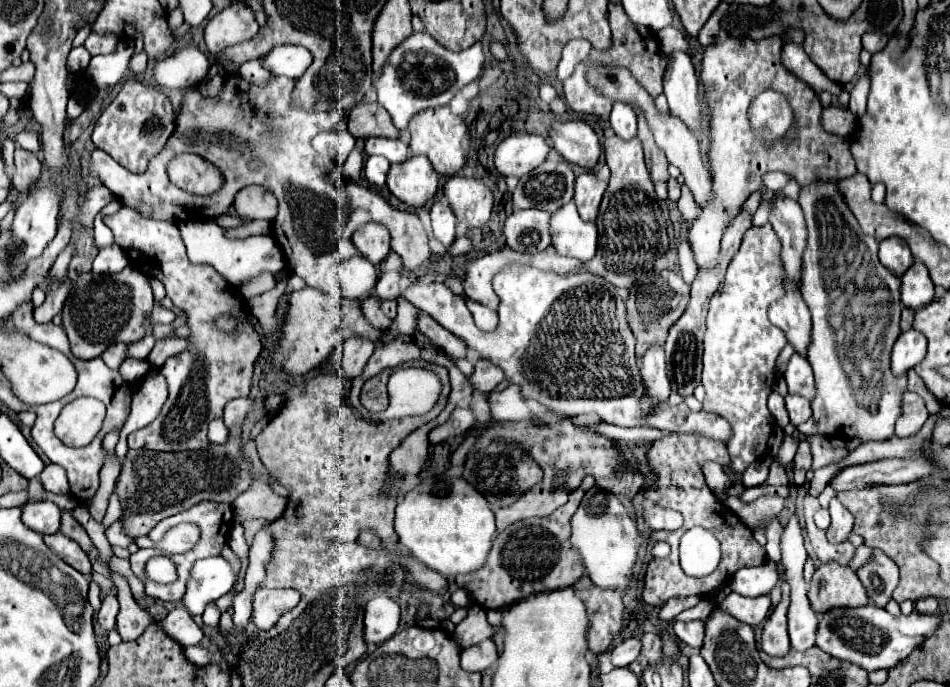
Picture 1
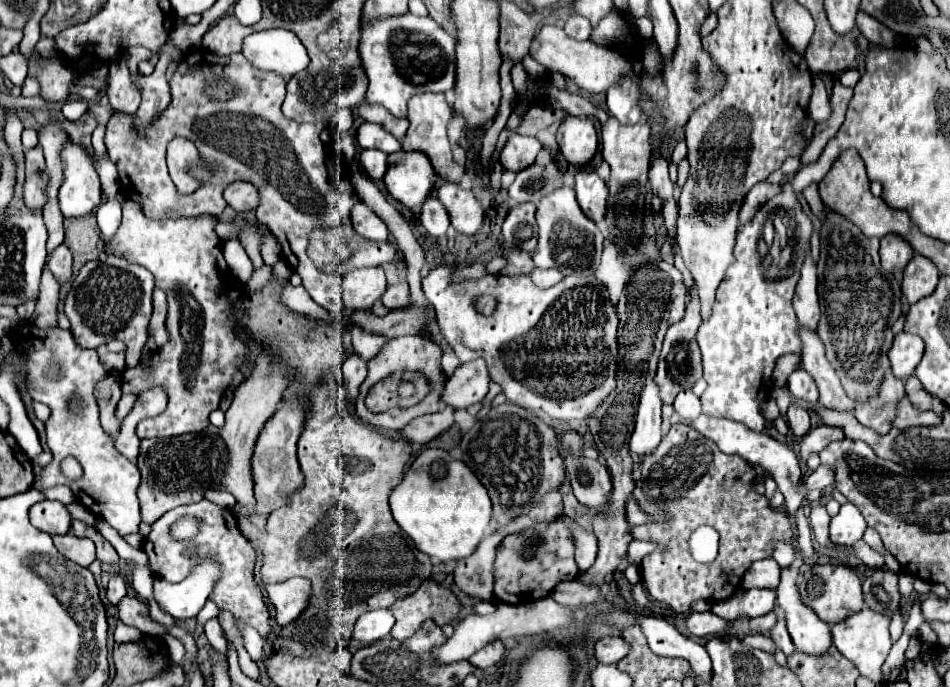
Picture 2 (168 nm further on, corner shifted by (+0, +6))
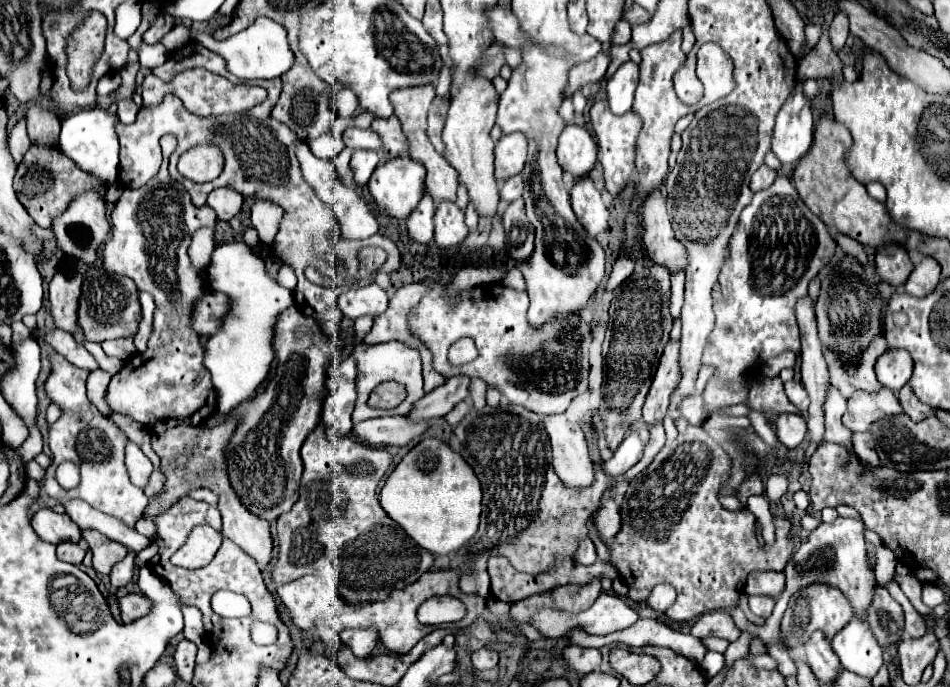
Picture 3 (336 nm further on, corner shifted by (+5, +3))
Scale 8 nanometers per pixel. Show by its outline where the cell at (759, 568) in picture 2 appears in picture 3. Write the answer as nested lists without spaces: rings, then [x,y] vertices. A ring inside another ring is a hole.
[[[755,571],[745,581],[747,595],[771,595],[777,597],[785,585],[785,575],[779,571]]]

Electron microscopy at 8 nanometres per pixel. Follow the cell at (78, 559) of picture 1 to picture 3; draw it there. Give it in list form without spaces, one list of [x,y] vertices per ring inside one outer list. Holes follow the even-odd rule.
[[[65,541],[65,543],[59,543],[57,545],[57,557],[61,561],[65,561],[65,563],[71,563],[71,565],[81,565],[85,553],[87,553],[87,549],[81,547],[79,543]]]

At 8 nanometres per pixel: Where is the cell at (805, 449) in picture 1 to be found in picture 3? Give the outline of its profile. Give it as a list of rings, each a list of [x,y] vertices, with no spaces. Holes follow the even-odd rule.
[[[883,389],[881,393],[853,393],[853,397],[849,397],[847,413],[843,415],[843,425],[849,431],[867,431],[873,421],[901,413],[901,403],[889,389]]]

